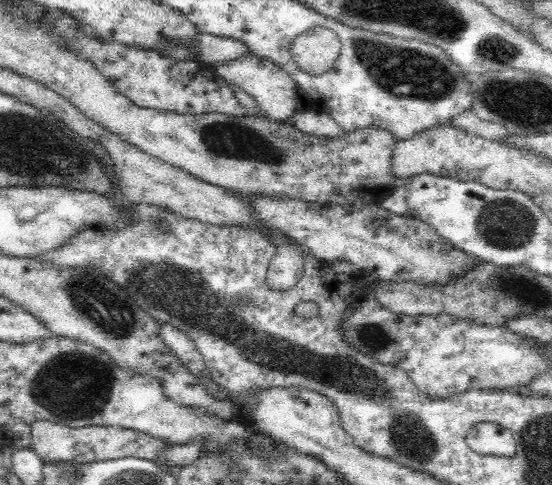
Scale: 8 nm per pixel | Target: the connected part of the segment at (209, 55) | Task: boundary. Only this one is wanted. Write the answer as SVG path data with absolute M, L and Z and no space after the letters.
M208 33L198 35L198 54L202 62L220 64L221 62L238 60L241 56L248 56L249 50L244 43L234 39L218 38Z

